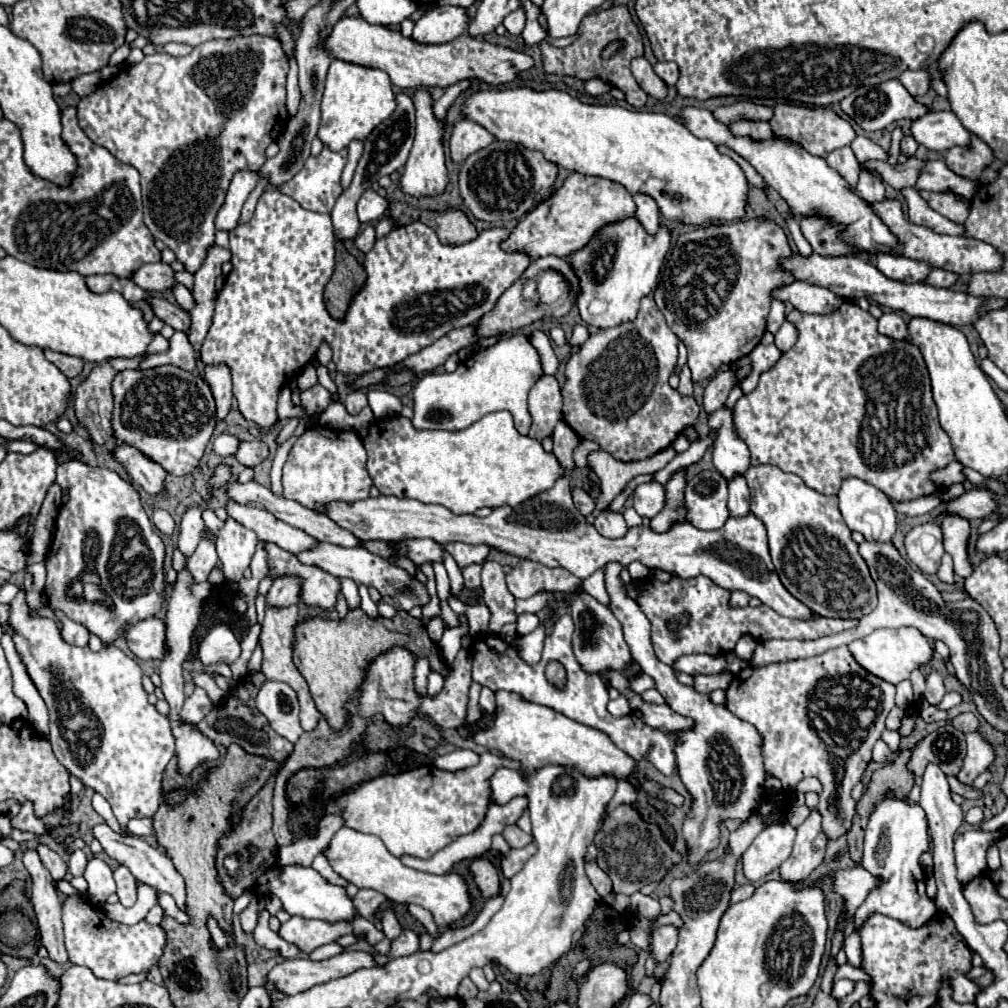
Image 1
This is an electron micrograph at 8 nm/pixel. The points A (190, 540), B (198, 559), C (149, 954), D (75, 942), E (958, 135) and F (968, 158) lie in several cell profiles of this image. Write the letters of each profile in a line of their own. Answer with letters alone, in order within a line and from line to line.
A
B
C D
E
F

